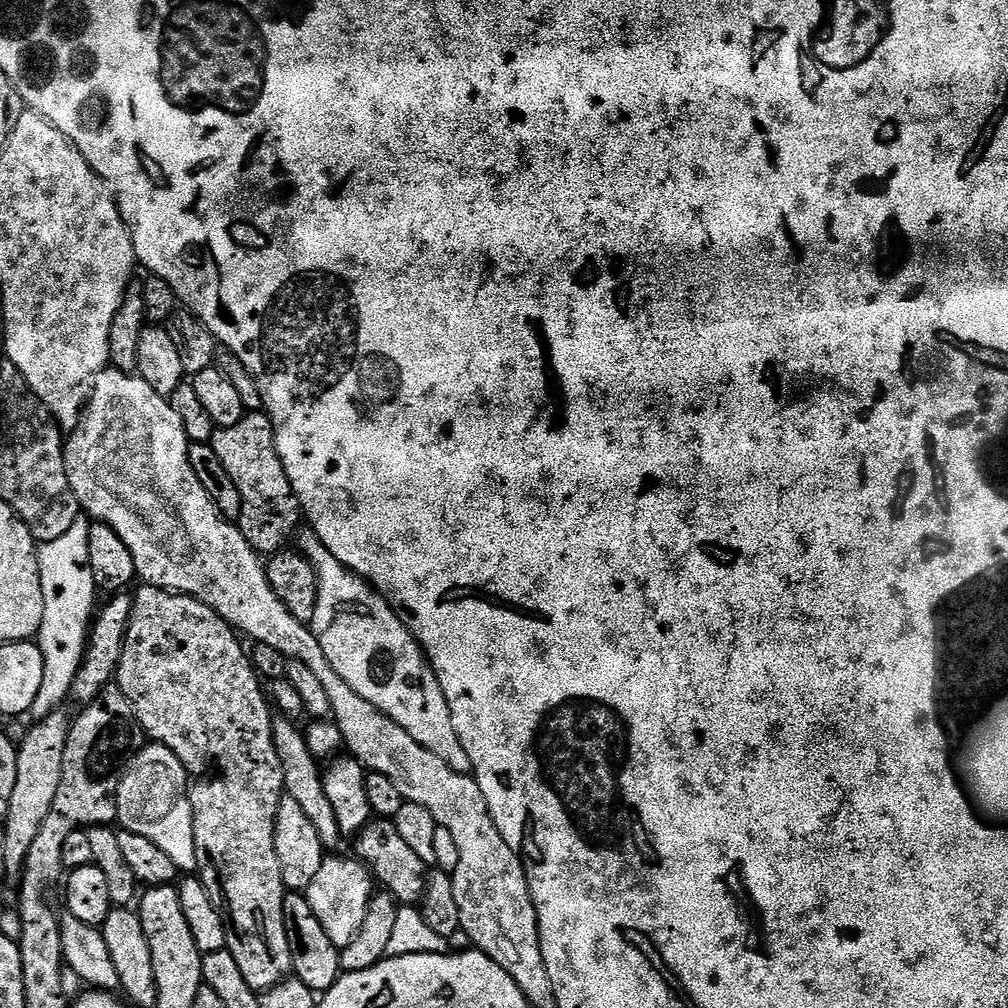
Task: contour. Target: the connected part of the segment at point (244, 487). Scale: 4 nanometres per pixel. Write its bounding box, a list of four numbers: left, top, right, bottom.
[210,411,302,554]

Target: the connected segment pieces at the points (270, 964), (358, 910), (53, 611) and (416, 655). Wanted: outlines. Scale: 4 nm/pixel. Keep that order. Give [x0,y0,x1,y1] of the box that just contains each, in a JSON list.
[[115,584,292,994],[306,854,374,949],[30,519,98,721],[298,531,472,773]]

